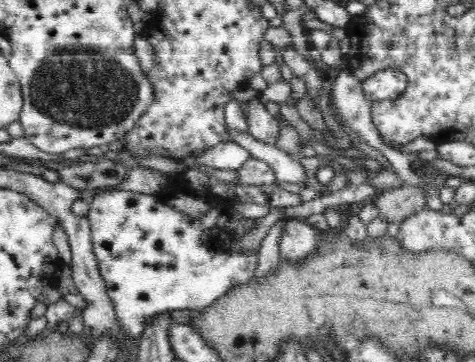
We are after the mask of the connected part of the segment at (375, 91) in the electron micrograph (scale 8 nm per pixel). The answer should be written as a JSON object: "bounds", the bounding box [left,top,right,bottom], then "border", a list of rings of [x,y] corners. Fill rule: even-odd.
{"bounds":[360,69,408,102],"border":[[[384,69],[372,74],[366,82],[360,83],[364,97],[370,102],[396,99],[403,95],[408,86],[406,74],[398,69]]]}

